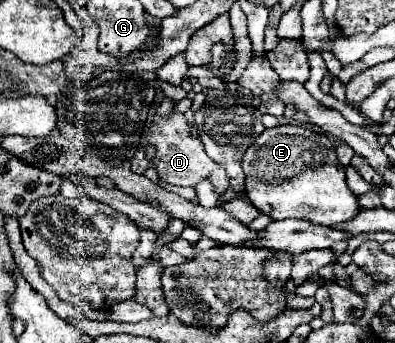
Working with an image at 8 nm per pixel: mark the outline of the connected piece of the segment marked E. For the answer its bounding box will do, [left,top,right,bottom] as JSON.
[242,126,358,226]

